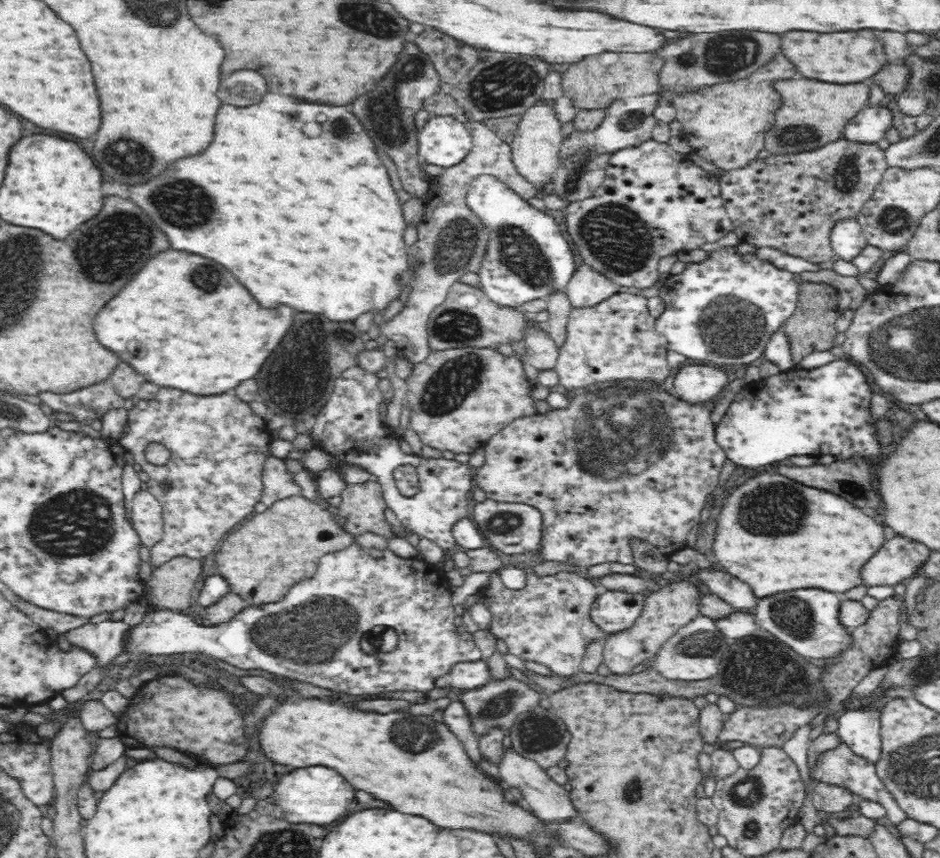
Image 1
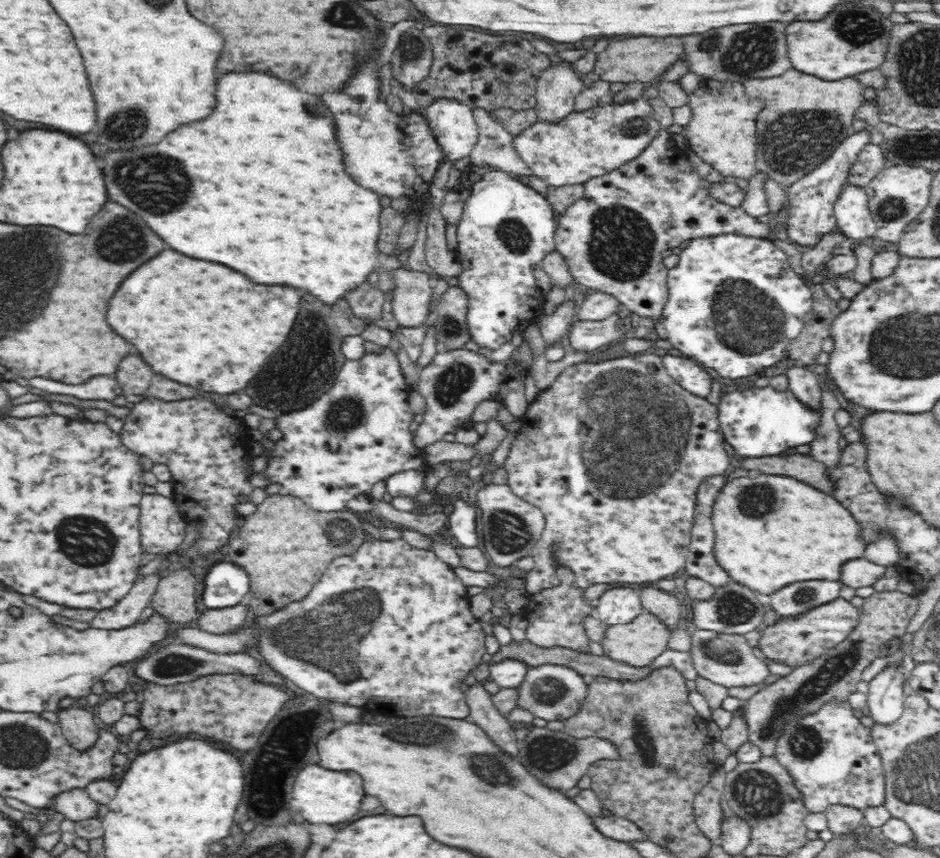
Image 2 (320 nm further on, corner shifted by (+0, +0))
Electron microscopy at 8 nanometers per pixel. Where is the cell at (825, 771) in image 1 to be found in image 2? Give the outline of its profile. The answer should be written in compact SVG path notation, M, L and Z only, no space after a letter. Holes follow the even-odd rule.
M846 702L825 706L813 715L788 723L776 743L775 756L801 791L809 812L822 812L830 804L849 804L862 809L866 806L880 806L885 801L885 793L889 788L871 729L861 725Z

